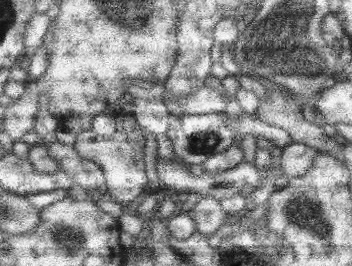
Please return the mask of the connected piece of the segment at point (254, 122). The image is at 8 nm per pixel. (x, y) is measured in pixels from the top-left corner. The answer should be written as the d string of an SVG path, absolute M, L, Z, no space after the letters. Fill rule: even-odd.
M241 115L239 119L231 119L227 117L227 125L233 129L235 137L247 137L247 135L255 135L257 139L267 139L267 141L273 141L277 149L287 149L289 145L293 145L293 137L287 129L279 129L271 123L263 123L259 117L255 115Z

